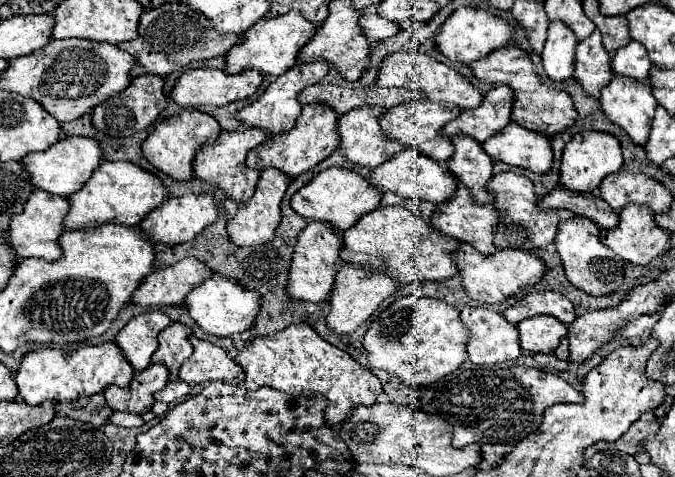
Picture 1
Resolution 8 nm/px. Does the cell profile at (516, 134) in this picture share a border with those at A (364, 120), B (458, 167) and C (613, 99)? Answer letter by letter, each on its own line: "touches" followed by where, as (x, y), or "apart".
A: apart
B: touches (487, 153)
C: apart

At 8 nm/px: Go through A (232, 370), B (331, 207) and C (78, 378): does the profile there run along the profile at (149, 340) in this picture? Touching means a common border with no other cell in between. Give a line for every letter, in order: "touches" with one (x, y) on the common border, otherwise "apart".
A: apart
B: apart
C: touches (124, 356)

